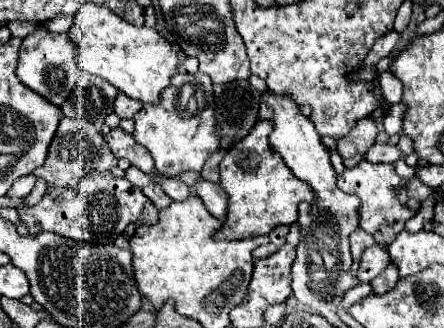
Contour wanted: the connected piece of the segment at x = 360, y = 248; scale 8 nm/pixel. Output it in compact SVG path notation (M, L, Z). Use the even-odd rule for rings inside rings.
M358 228L356 232L352 232L350 236L350 248L352 248L352 256L354 256L354 266L352 266L352 274L356 274L358 270L358 264L360 264L360 258L362 258L362 252L372 246L374 240L372 236L368 236L362 228Z

